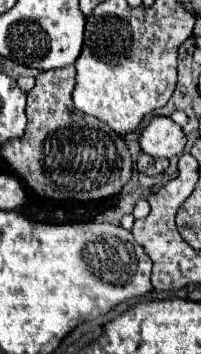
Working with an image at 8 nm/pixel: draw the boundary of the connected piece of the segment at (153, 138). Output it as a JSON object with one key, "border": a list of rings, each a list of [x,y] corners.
{"border":[[[153,117],[139,135],[141,151],[151,157],[177,157],[185,149],[185,135],[181,127],[169,117]]]}

